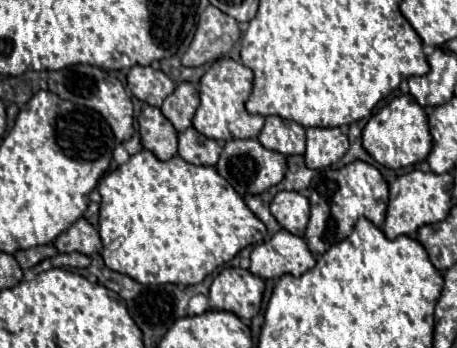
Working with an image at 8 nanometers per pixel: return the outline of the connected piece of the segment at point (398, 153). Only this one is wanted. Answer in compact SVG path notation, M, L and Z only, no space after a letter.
M410 94L396 96L368 120L362 130L362 146L378 164L390 170L400 170L416 162L424 162L432 148L432 136L424 108Z

